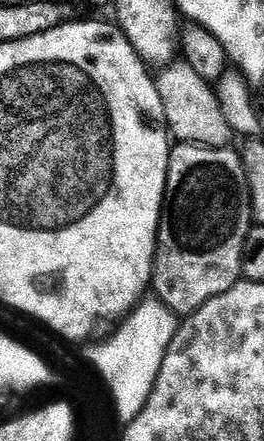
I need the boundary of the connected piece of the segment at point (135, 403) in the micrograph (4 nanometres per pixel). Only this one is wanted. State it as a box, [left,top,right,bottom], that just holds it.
[89,296,178,418]

